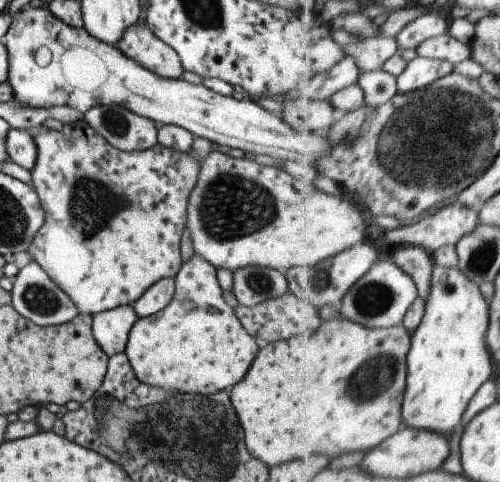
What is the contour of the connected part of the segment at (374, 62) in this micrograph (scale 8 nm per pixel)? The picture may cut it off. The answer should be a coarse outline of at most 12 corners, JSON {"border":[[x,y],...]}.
{"border":[[375,35],[344,47],[361,71],[381,70],[400,52],[395,38]]}

